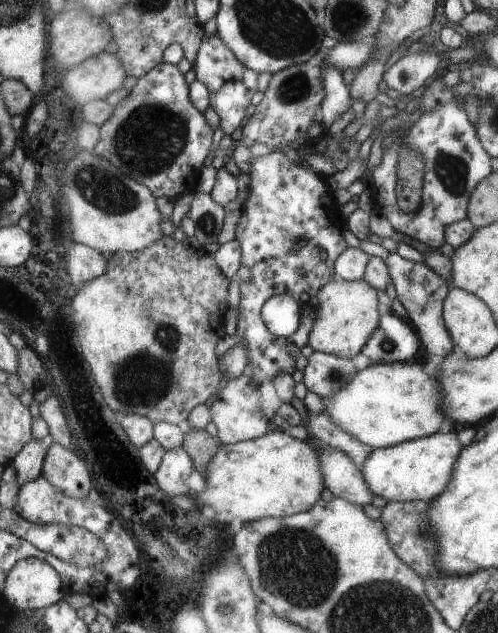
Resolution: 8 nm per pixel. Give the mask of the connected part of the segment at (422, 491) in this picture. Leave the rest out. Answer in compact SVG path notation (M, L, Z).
M456 432L432 434L398 445L373 449L362 464L362 474L373 496L402 503L428 502L446 490L461 453L462 444L458 442Z

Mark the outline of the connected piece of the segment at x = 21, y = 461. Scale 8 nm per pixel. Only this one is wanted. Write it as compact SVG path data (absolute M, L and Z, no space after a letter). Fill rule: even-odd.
M49 433L41 439L33 439L32 442L14 460L19 473L18 480L23 486L43 474L44 457L48 448L55 443L54 437Z

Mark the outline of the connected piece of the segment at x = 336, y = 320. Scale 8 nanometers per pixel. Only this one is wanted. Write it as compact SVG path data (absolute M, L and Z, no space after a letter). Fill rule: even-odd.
M336 278L318 290L317 314L310 330L310 347L314 351L352 359L356 357L380 326L378 292L366 280L346 281Z

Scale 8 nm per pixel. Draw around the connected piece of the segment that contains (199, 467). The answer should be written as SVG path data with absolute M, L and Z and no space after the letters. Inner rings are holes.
M185 428L183 448L192 458L195 470L202 477L206 477L206 466L208 466L210 458L216 454L216 448L219 444L218 439L213 439L205 429Z

